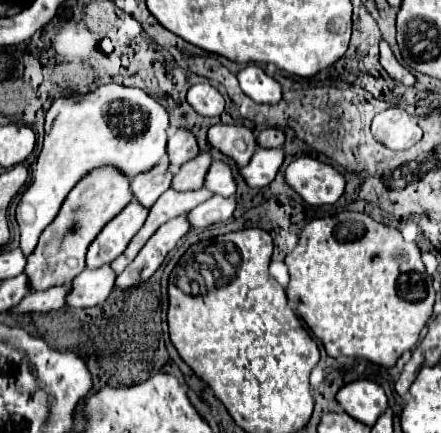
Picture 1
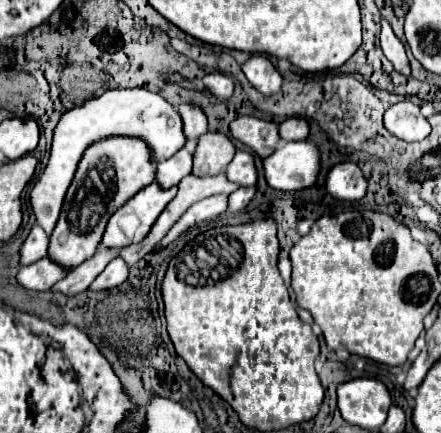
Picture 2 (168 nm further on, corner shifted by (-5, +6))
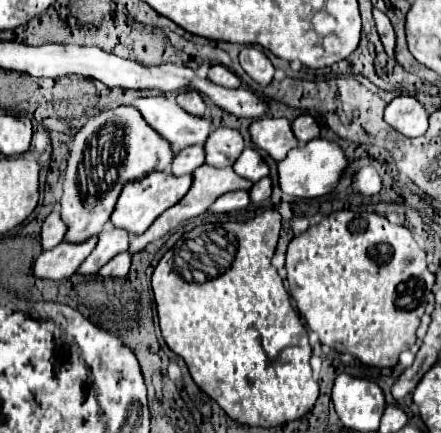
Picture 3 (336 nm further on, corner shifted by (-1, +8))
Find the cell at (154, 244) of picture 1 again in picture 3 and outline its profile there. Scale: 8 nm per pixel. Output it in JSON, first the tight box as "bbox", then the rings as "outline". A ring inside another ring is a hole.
{"bbox":[211,190,251,212],"outline":[[[235,190],[229,194],[223,194],[223,198],[219,198],[211,210],[213,212],[233,212],[233,210],[241,210],[247,208],[251,204],[249,200],[249,192],[247,190]]]}

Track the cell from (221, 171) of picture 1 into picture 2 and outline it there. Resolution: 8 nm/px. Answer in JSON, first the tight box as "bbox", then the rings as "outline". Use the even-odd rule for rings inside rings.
{"bbox":[225,150,257,186],"outline":[[[237,150],[225,170],[225,176],[227,176],[227,180],[231,180],[239,186],[255,186],[257,170],[255,170],[255,162],[253,162],[253,154],[249,154],[245,150]]]}

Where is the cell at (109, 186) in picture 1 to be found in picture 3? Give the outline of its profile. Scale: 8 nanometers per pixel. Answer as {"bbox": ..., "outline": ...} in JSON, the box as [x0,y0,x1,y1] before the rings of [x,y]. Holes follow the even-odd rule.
{"bbox":[61,104,171,242],"outline":[[[121,104],[101,110],[75,134],[63,170],[61,218],[69,226],[65,240],[85,242],[91,234],[99,234],[109,220],[123,186],[141,180],[149,172],[169,170],[171,162],[171,144],[145,122],[137,108]]]}

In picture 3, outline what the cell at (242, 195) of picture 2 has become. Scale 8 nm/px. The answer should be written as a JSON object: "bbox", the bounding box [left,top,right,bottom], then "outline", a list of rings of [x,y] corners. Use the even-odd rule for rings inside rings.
{"bbox":[251,178,273,204],"outline":[[[263,178],[263,180],[259,180],[253,188],[251,188],[251,198],[253,198],[253,204],[259,204],[259,202],[263,202],[263,200],[267,200],[269,196],[271,196],[271,192],[273,192],[273,180],[271,178]]]}

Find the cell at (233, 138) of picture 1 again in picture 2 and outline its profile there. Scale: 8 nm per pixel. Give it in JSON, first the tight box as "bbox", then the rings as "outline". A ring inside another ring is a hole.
{"bbox":[229,116,279,158],"outline":[[[239,116],[229,124],[231,136],[243,142],[253,154],[265,158],[269,156],[279,140],[277,124],[271,120],[261,120],[253,116]]]}

